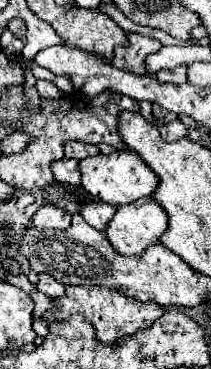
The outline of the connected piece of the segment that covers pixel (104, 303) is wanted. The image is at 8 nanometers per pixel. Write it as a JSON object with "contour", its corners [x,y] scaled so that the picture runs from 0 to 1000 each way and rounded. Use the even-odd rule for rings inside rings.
{"contour":[[[313,778],[313,794],[303,805],[275,805],[275,810],[246,810],[246,832],[209,848],[209,859],[246,859],[246,864],[313,864],[332,848],[389,848],[455,892],[455,913],[493,930],[531,930],[588,908],[626,908],[701,881],[720,881],[768,848],[777,848],[777,832],[768,827],[730,827],[730,816],[701,816],[701,821],[673,821],[673,816],[645,816],[635,805],[616,799],[588,799],[569,783],[493,783],[493,778]],[[313,837],[313,854],[284,854],[275,843]]]}

